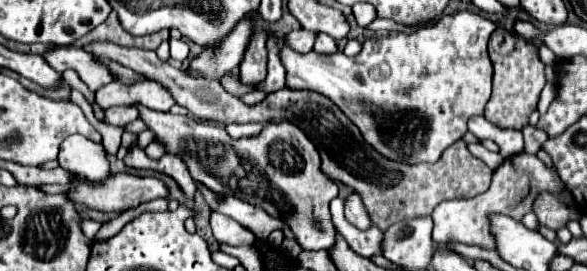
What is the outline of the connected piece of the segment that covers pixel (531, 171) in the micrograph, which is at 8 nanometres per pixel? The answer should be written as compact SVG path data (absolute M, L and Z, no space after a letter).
M524 151L518 155L512 155L496 169L490 191L476 195L472 199L464 199L464 201L444 201L434 209L432 241L434 243L452 241L452 243L466 243L466 245L480 245L486 249L494 249L496 243L490 233L490 223L488 223L490 213L504 213L504 215L520 221L528 211L532 211L532 203L542 189L548 189L550 193L554 193L560 199L560 187L564 187L564 185L558 177L556 169L548 169L538 157L528 155Z

